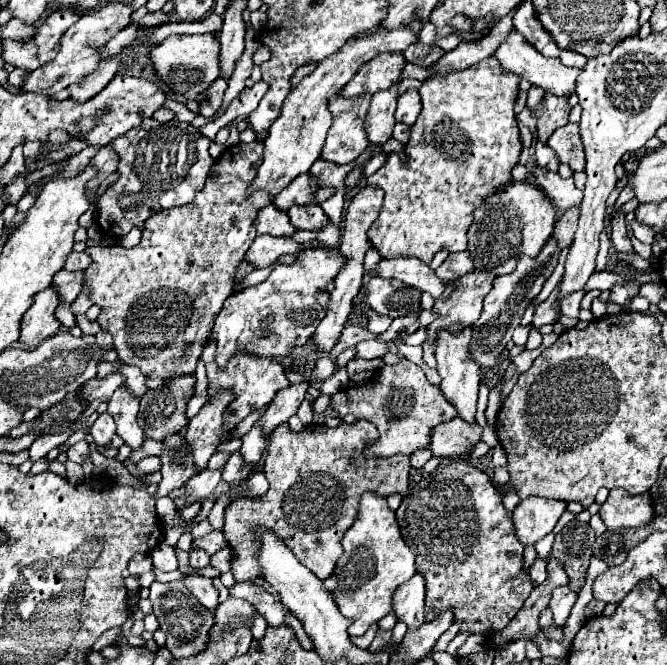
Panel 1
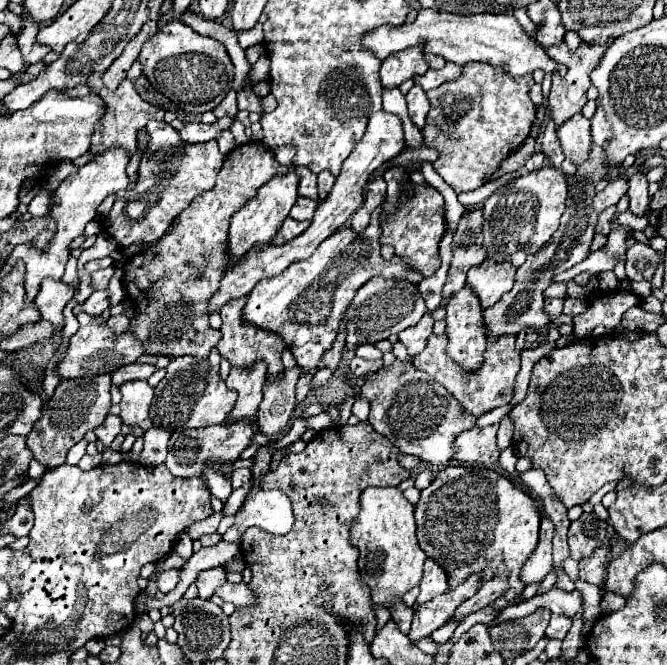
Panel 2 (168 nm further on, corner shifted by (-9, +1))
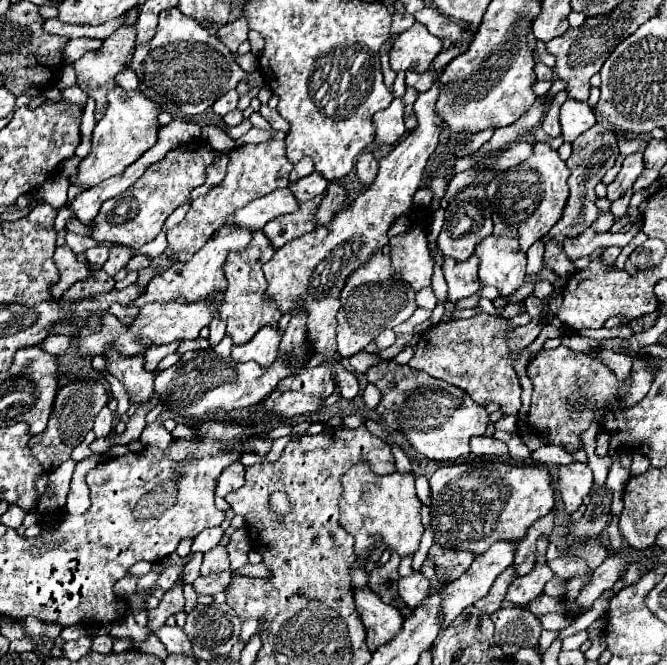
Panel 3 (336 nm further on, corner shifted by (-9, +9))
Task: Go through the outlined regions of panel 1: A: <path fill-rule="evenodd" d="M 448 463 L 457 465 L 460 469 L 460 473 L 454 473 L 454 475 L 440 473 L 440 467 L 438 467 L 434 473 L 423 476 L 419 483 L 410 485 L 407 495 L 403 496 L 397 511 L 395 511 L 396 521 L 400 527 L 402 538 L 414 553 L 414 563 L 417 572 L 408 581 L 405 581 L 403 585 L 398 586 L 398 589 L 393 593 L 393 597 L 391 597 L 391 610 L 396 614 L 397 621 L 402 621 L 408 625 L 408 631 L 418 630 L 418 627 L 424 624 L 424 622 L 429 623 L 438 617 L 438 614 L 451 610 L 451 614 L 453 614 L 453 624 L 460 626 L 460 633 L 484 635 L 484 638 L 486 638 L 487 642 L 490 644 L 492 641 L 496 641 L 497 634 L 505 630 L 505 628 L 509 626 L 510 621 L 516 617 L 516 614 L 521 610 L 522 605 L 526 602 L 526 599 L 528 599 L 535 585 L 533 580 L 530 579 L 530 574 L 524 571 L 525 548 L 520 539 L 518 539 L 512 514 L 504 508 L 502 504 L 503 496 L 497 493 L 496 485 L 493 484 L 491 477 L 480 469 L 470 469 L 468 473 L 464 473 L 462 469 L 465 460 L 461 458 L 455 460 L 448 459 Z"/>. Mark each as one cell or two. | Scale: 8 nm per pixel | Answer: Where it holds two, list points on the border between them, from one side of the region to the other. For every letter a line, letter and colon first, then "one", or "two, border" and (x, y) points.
A: two, border (416, 572), (424, 582), (423, 617), (425, 621)

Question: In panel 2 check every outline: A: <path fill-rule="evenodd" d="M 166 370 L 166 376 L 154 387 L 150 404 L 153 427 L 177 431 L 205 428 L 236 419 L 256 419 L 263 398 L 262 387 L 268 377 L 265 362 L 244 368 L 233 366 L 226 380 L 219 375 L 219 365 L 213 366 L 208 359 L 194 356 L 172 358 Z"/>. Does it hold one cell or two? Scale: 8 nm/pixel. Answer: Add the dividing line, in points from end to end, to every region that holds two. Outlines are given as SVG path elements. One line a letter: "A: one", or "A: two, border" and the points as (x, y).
A: two, border (225, 380), (224, 382), (237, 393), (233, 408), (225, 419), (226, 421)

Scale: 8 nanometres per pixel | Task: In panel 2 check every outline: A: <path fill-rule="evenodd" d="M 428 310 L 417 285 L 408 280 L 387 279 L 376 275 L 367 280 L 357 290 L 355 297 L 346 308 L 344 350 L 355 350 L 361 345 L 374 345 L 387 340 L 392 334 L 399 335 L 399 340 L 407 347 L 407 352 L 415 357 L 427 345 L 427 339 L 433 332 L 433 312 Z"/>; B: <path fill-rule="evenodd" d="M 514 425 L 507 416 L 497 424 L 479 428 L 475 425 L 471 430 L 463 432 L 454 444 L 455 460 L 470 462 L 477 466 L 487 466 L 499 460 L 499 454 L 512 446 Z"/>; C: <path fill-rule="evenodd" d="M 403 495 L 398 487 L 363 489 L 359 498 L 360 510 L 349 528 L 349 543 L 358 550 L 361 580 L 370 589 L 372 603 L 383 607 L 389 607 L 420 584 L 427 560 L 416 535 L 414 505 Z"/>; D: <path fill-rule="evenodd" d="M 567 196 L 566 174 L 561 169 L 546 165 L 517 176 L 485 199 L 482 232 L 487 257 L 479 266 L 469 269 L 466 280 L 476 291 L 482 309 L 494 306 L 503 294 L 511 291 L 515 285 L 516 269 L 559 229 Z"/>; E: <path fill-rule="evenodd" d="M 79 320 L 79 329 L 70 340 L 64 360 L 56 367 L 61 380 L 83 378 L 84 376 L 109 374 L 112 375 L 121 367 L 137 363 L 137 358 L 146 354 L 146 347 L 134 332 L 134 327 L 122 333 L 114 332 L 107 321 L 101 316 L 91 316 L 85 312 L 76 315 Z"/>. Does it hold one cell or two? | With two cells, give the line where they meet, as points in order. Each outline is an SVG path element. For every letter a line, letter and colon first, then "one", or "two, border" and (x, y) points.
A: two, border (427, 309), (416, 323), (403, 329), (398, 334)
B: two, border (498, 423), (496, 446), (500, 451)
C: one
D: two, border (487, 257), (492, 257), (499, 261), (502, 259), (510, 261), (516, 268)
E: one

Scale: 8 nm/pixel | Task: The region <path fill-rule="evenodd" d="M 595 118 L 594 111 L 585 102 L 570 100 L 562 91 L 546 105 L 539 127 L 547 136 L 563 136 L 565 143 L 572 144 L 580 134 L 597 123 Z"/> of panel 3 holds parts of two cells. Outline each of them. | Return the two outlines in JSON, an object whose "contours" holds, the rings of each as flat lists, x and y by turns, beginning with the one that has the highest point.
{"contours":[[[558,92,554,98,546,105,546,112,544,112,543,119,540,121,540,128,543,128,547,136,551,138,557,138,561,136,561,125,560,125,560,108,561,105,568,100,567,93]],[[568,99,560,108,561,136,565,143,572,144,580,134,597,123,592,108,585,102]]]}

